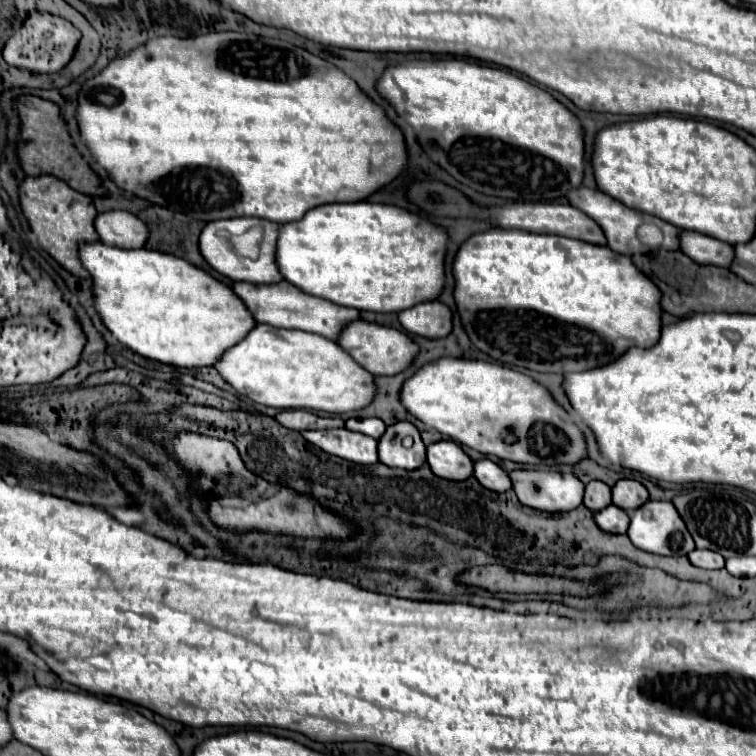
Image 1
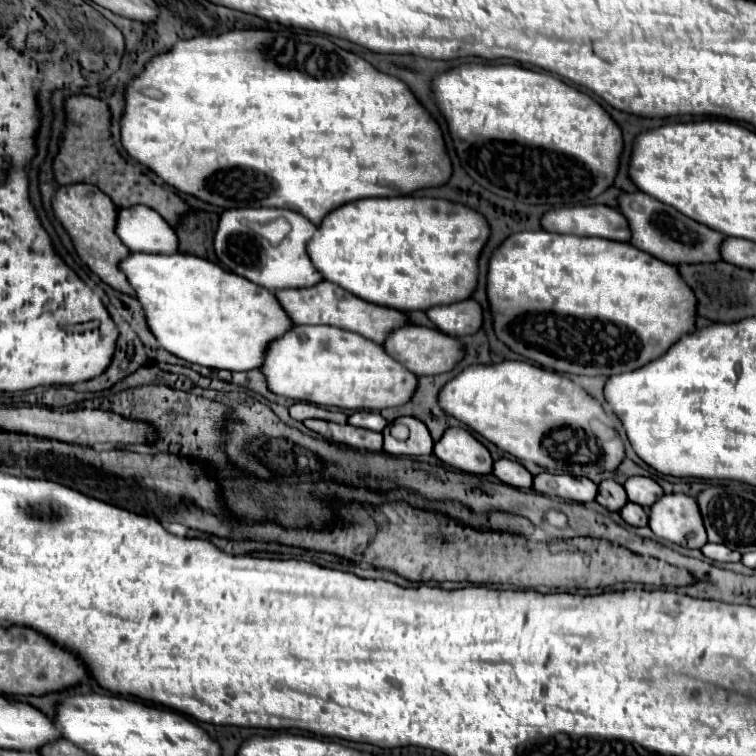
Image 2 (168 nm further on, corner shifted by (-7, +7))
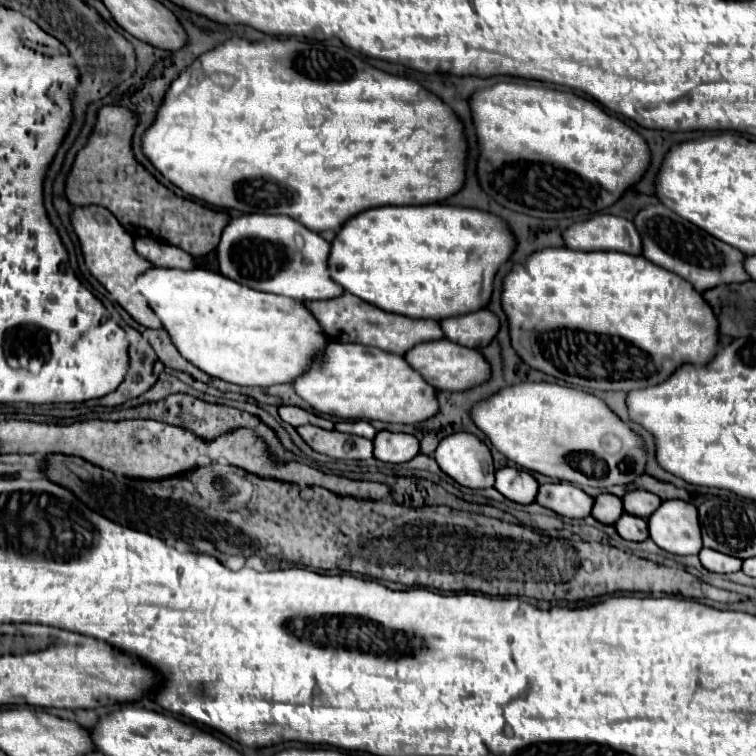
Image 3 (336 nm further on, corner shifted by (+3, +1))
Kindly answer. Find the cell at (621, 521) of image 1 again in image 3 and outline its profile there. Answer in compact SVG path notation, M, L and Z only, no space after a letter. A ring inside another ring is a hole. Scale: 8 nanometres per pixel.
M622 514L620 520L614 524L618 534L624 538L624 540L630 540L630 542L642 542L648 538L648 526L646 526L646 520L640 520L632 514Z

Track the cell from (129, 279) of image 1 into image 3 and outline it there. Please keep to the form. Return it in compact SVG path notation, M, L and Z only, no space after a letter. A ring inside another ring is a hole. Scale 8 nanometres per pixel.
M152 268L140 276L138 290L146 296L150 308L162 320L178 352L212 378L220 378L224 382L262 388L274 384L292 384L292 378L300 378L300 374L304 374L304 370L312 366L312 362L322 362L324 346L328 346L324 330L318 330L320 324L316 322L316 318L312 318L312 314L308 314L308 310L304 310L302 300L258 292L230 278L224 278L218 272L210 272L204 268Z

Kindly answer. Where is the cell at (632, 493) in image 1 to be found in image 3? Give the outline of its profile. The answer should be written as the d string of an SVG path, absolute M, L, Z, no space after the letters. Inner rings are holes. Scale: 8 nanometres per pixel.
M646 490L628 492L628 494L622 498L622 502L624 502L624 510L626 510L628 514L636 514L638 518L648 518L648 516L652 516L652 514L658 510L658 506L662 504L662 500L660 500L656 494L646 492Z

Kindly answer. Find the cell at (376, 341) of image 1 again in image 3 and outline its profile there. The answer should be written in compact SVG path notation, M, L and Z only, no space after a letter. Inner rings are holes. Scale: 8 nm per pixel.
M436 340L436 342L424 342L424 344L418 344L414 346L408 354L406 354L406 360L408 364L418 370L424 380L434 386L436 390L446 390L446 392L464 392L464 390L470 390L474 386L480 386L484 382L490 380L490 364L486 362L486 358L478 352L478 350L472 350L472 348L464 348L456 342L450 342L450 340Z

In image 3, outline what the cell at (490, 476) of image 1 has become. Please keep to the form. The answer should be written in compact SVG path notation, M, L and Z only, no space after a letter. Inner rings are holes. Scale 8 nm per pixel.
M500 468L496 472L496 484L494 488L504 494L508 500L518 504L532 504L538 494L538 482L536 478L520 468Z

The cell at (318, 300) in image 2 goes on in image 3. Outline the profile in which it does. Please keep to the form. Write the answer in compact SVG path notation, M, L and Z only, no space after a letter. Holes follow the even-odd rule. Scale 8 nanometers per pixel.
M344 294L332 300L306 302L306 306L322 324L326 336L334 342L358 342L364 346L374 346L374 348L404 356L412 346L420 342L432 342L432 340L444 338L444 332L440 330L440 322L436 320L414 320L400 314L390 314L352 294Z

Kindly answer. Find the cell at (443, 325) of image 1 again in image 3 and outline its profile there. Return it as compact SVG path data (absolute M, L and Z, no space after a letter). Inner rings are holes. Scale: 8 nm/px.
M490 310L446 318L440 324L448 340L466 348L486 348L500 330L500 318Z

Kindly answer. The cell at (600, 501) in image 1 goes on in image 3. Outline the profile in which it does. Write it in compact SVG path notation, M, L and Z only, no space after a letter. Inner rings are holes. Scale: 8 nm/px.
M600 494L594 500L594 508L592 508L592 516L602 522L602 524L616 524L616 520L624 514L624 506L622 500L618 496L612 494Z

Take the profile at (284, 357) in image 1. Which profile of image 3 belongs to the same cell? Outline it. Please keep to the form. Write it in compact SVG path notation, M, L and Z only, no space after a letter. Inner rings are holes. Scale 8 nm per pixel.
M332 342L326 348L324 366L312 366L292 384L316 412L344 420L380 420L416 424L438 414L438 392L406 364L404 356L364 344Z

